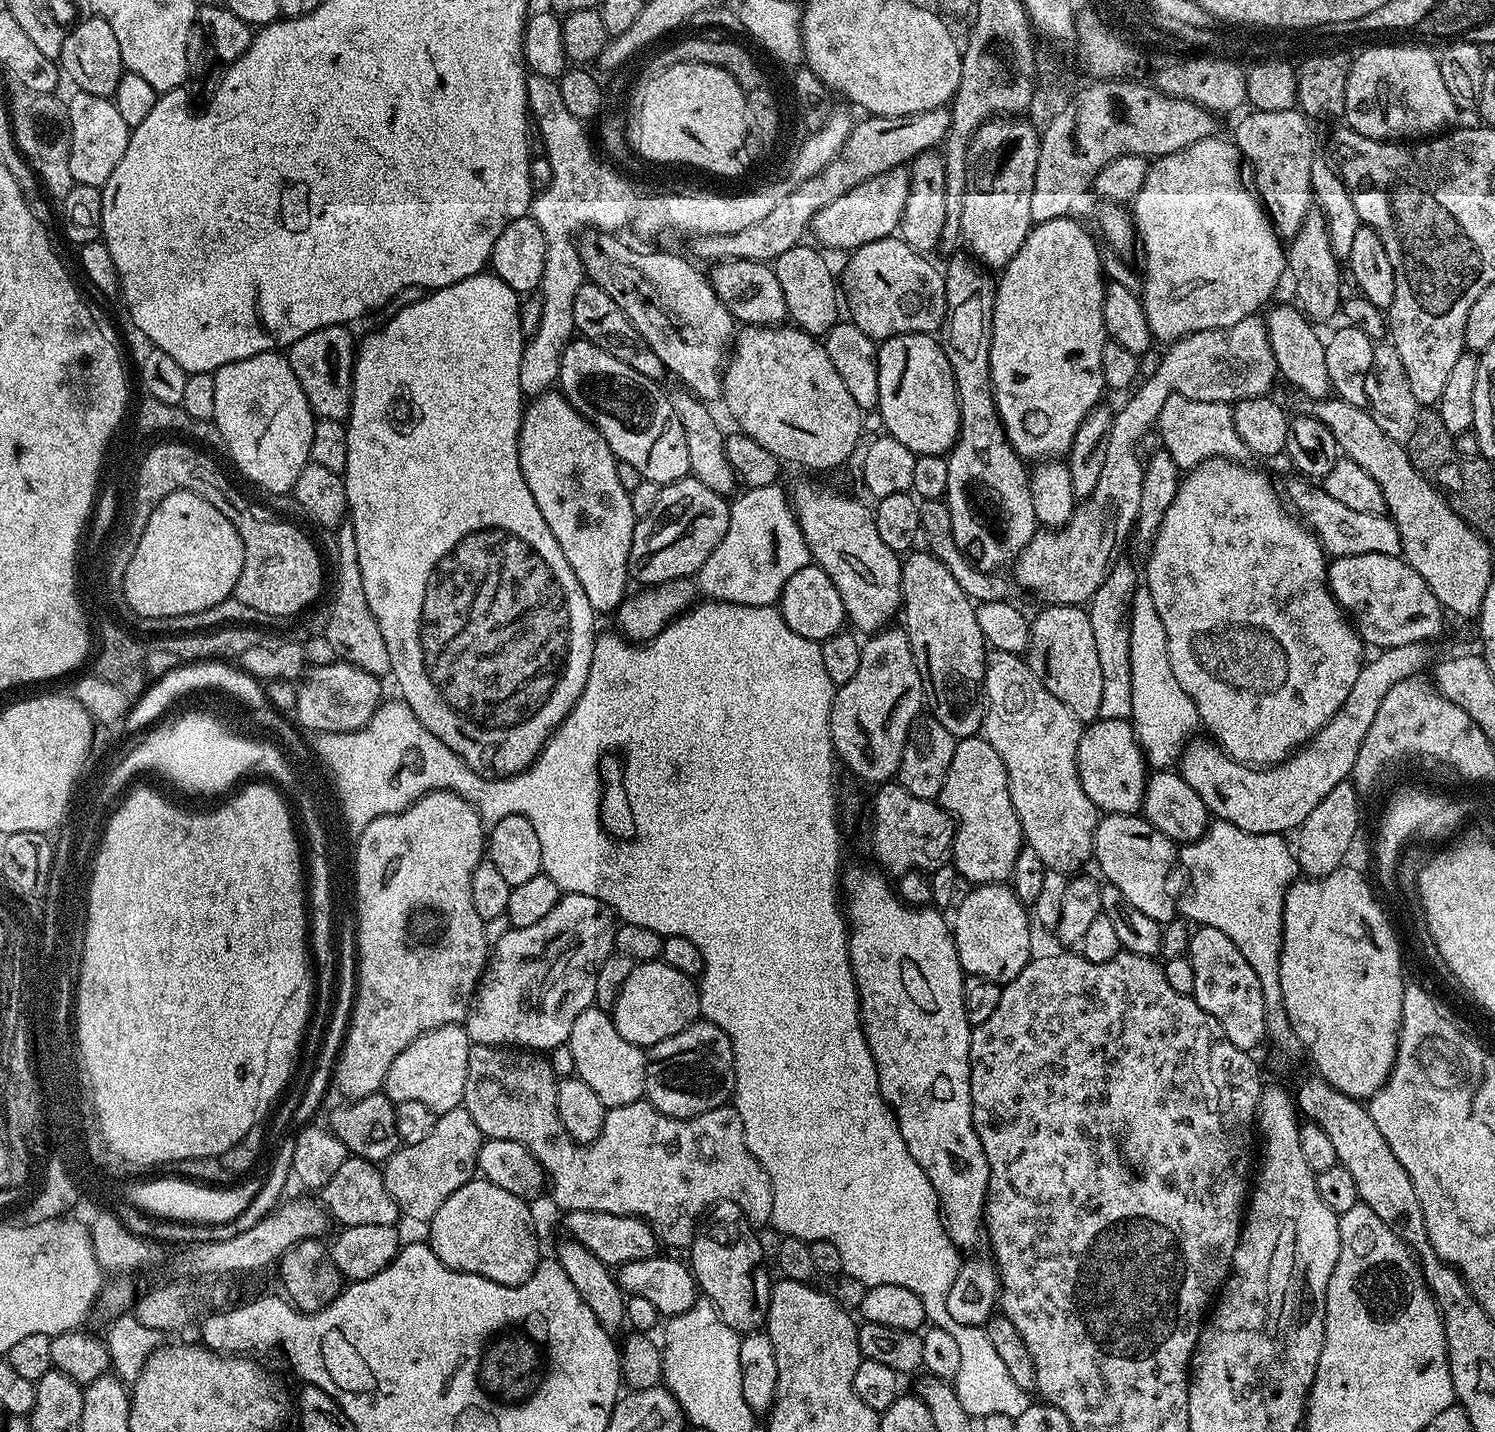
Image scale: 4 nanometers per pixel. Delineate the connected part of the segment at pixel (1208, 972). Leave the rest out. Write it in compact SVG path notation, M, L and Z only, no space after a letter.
M1200 926L1189 935L1186 958L1194 970L1193 998L1222 1026L1226 1038L1243 1052L1251 1053L1260 1043L1265 1043L1266 1010L1262 1002L1262 982L1254 974L1254 966L1242 958L1242 950L1214 926Z

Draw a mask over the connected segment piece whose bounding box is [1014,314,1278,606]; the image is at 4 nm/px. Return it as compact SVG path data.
M1260 314L1242 318L1242 322L1234 322L1234 326L1229 328L1191 332L1190 335L1183 336L1181 340L1169 343L1167 348L1168 353L1161 358L1160 365L1152 372L1152 377L1144 385L1141 383L1131 393L1133 396L1121 406L1120 413L1117 411L1113 415L1112 426L1104 445L1105 462L1102 463L1102 472L1093 492L1077 503L1076 509L1072 511L1072 517L1066 521L1063 528L1037 530L1030 538L1030 542L1021 550L1019 558L1014 561L1017 582L1022 587L1029 588L1038 599L1044 600L1040 602L1045 605L1087 605L1098 590L1098 586L1102 586L1112 565L1117 563L1119 556L1116 555L1119 554L1124 539L1128 540L1133 533L1136 515L1139 514L1145 465L1142 463L1142 458L1140 460L1139 454L1136 453L1136 443L1148 431L1153 431L1163 403L1171 395L1184 395L1186 398L1198 402L1216 402L1232 406L1237 400L1269 395L1273 391L1272 383L1278 380L1274 350L1270 350L1268 325L1265 317Z

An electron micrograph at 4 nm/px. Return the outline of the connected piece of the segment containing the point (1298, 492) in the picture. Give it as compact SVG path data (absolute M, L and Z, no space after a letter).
M1304 478L1297 479L1288 484L1287 503L1291 511L1318 537L1320 545L1324 547L1329 557L1358 554L1401 555L1400 534L1394 521L1387 515L1362 514L1359 510L1350 510L1350 506L1342 506L1342 502L1334 502L1334 498L1330 498L1330 494L1326 494L1323 487Z

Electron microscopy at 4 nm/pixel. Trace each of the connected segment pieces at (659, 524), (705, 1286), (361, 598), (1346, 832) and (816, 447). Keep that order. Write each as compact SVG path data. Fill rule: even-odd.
M691 474L663 485L654 506L650 506L650 514L636 521L634 538L630 542L629 577L635 583L637 580L640 586L695 577L702 562L714 554L714 546L722 542L726 526L730 526L729 501Z
M721 1200L711 1209L710 1216L721 1224L721 1228L713 1236L701 1231L690 1245L690 1267L699 1291L711 1300L726 1326L741 1334L761 1331L768 1318L774 1280L768 1277L769 1265L759 1248L759 1242L752 1234L732 1237L736 1232L736 1219L739 1221L742 1213L731 1200Z
M345 522L335 529L336 536L336 597L332 608L327 609L328 624L323 635L330 642L333 657L345 664L366 670L381 678L387 677L392 670L390 654L378 630L374 614L370 614L370 602L366 602L366 590L362 590L362 570L358 566L358 546L351 523Z
M1351 781L1339 783L1338 786L1334 786L1333 790L1330 790L1329 794L1326 794L1325 798L1322 798L1318 806L1300 825L1296 834L1298 835L1298 842L1296 841L1297 867L1305 877L1325 876L1343 867L1344 858L1347 856L1360 826L1360 802L1358 799L1360 799L1360 794Z
M744 326L735 333L730 363L722 372L723 402L736 419L735 427L754 438L758 446L766 446L781 462L789 460L804 468L836 468L851 458L860 440L862 409L850 398L850 390L846 390L823 343L795 326Z

